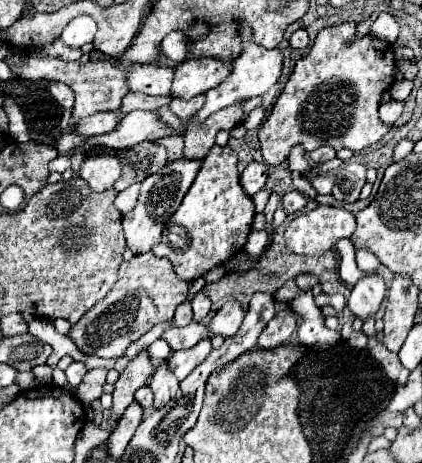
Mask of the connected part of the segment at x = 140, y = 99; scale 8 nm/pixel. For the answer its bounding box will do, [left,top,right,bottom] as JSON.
[121,92,171,114]

